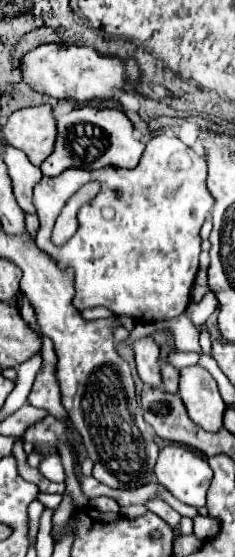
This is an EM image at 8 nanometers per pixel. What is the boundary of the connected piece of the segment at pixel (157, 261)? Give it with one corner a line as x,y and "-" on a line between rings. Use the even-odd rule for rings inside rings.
155,135
147,141
145,145
145,151
139,159
139,165
135,169
97,169
97,171
85,171
85,169
67,169
63,171
59,177
43,177
39,185
35,185
35,195
33,195
33,203
37,207
37,215
39,215
39,221
41,221
41,227
39,227
39,233
35,237
35,243
39,245
39,249
43,253
47,253
61,269
73,269
75,273
75,279
73,279
73,287
75,287
75,297
73,297
73,305
83,311
83,309
91,309
91,307
105,307
109,309
111,313
115,315
129,315
133,317
135,323
155,323
155,321
165,321
165,319
175,319
177,315
181,315
187,305
189,305
189,297
191,297
191,289
193,289
193,279
195,279
195,273
199,269
199,253
201,253
201,237
199,237
199,229
201,225
205,223
205,217
209,213
209,207
213,207
215,199
211,197
209,189
207,189
207,165
205,165
205,159
201,155
197,155
191,147
187,147
181,139
177,137
171,137
171,135
-
89,181
99,181
101,183
101,191
97,193
97,197
93,197
89,203
85,203
79,213
77,213
77,221
79,221
79,229
77,233
73,235
73,239
63,245
63,247
55,247
51,243
51,231
53,231
53,223
55,219
59,217
63,205
67,203
67,199
79,191
81,185
89,183

